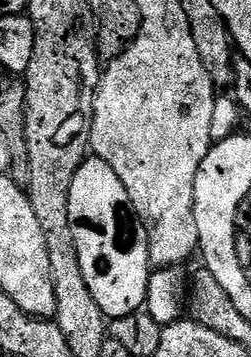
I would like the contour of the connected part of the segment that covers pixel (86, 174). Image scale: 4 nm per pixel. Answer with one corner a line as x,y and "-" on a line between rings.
86,156
79,171
75,171
75,179
71,179
71,239
79,255
79,267
83,267
83,279
87,279
95,303
109,319
138,312
149,290
149,240
129,208
127,187
123,187
119,175
103,159

